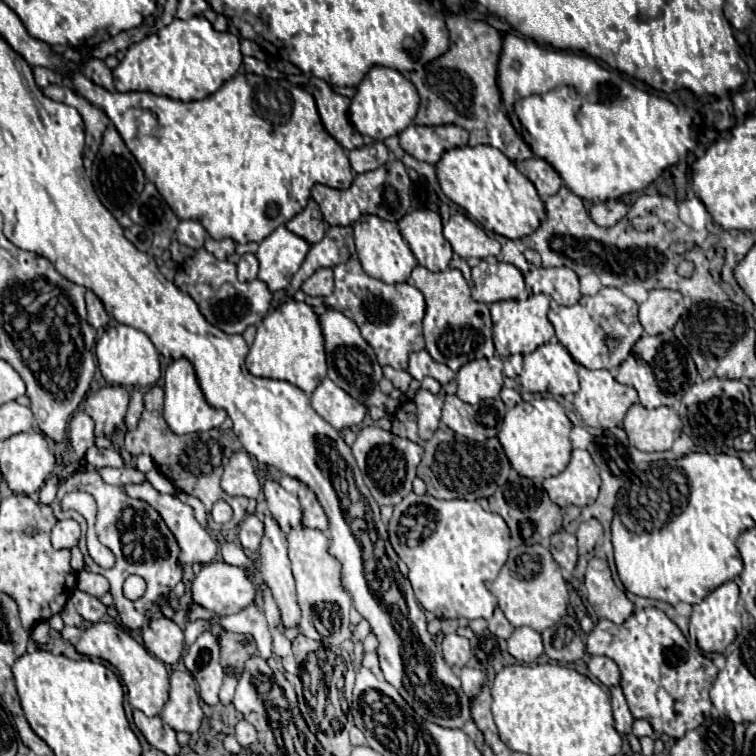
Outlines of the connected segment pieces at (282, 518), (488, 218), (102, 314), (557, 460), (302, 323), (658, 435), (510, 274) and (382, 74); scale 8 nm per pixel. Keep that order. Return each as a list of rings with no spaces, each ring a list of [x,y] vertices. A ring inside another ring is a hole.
[[[276,480],[264,482],[264,494],[272,516],[282,528],[298,528],[302,524],[302,506],[294,494],[280,488]]]
[[[464,146],[448,150],[436,164],[442,192],[462,206],[488,232],[496,232],[510,240],[530,236],[546,218],[544,202],[534,184],[492,146]]]
[[[86,292],[86,308],[88,308],[88,322],[94,328],[104,328],[110,322],[110,316],[104,308],[104,304],[100,302],[100,298],[94,292]]]
[[[534,398],[532,402],[520,402],[506,412],[498,440],[504,446],[512,468],[540,488],[545,479],[560,474],[566,468],[572,452],[572,444],[568,438],[570,430],[572,422],[554,398]]]
[[[288,300],[274,312],[270,312],[258,324],[256,340],[246,356],[246,368],[254,376],[286,380],[298,386],[306,396],[310,396],[316,390],[316,386],[326,378],[324,336],[314,308],[306,302]]]
[[[638,402],[632,404],[628,414],[624,416],[624,430],[628,434],[630,444],[636,446],[642,452],[664,452],[664,450],[670,450],[672,442],[676,438],[676,434],[668,428],[668,418],[670,418],[670,412],[672,412],[670,408],[674,408],[674,412],[676,412],[675,406],[660,406],[656,410],[648,410],[648,408],[640,406]]]
[[[480,260],[472,266],[472,298],[476,302],[492,304],[500,300],[516,300],[524,292],[522,272],[498,260]]]
[[[374,66],[362,84],[358,86],[356,96],[350,106],[350,120],[354,128],[374,140],[386,140],[388,136],[400,134],[416,116],[418,110],[418,92],[410,80],[406,80],[398,70],[386,66]]]

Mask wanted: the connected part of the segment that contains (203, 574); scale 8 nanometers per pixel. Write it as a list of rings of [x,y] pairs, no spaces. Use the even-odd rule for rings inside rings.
[[[210,562],[196,574],[190,594],[196,604],[218,616],[226,616],[254,604],[256,586],[242,568],[226,562]]]

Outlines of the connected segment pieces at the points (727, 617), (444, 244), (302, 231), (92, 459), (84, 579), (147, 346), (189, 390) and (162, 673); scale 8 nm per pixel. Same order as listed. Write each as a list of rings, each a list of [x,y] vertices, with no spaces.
[[[736,582],[722,584],[694,606],[689,631],[695,632],[697,644],[704,652],[724,652],[736,638],[740,612],[732,604],[738,604]]]
[[[428,208],[412,210],[400,218],[398,228],[420,266],[436,272],[448,268],[452,246],[442,236],[442,222],[438,212]]]
[[[310,206],[304,208],[300,214],[296,214],[292,220],[288,220],[286,228],[292,230],[294,234],[300,234],[310,244],[320,242],[322,236],[324,236],[324,230],[326,230],[324,220],[320,220],[318,216],[314,216]]]
[[[95,446],[86,451],[84,459],[96,467],[120,468],[126,465],[123,457],[115,450],[98,449]]]
[[[80,570],[76,576],[76,588],[100,598],[104,592],[108,592],[108,580],[102,574]]]
[[[116,324],[104,330],[104,334],[96,342],[96,356],[98,368],[108,384],[118,386],[134,386],[134,388],[148,388],[154,386],[160,378],[160,356],[150,338],[126,324]]]
[[[180,358],[180,360],[174,360],[172,364],[168,364],[168,368],[164,372],[164,390],[166,390],[164,418],[166,418],[168,426],[176,434],[188,434],[188,432],[200,432],[200,430],[218,428],[226,418],[226,410],[214,408],[214,406],[210,406],[206,402],[204,392],[202,392],[200,384],[198,384],[194,366],[186,358]]]
[[[68,601],[64,606],[62,615],[65,624],[75,624],[83,630],[82,638],[76,644],[76,650],[86,656],[98,656],[102,660],[108,660],[112,666],[116,666],[126,688],[128,688],[130,706],[142,710],[146,716],[158,716],[162,712],[164,704],[168,702],[168,690],[170,690],[170,678],[168,678],[164,662],[154,658],[130,634],[126,634],[122,628],[116,628],[114,624],[98,622],[92,628],[83,629],[82,618],[71,601]]]

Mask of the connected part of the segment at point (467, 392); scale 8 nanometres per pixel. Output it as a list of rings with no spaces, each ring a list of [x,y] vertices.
[[[472,360],[466,362],[458,374],[458,392],[456,396],[468,404],[476,404],[484,398],[496,398],[502,388],[502,362],[500,360]]]

